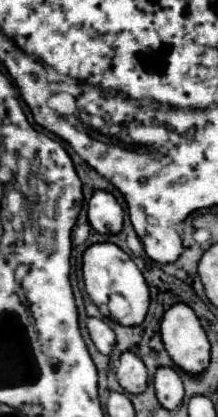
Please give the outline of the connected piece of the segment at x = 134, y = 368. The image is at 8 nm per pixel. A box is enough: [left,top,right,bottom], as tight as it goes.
[116,352,148,394]

